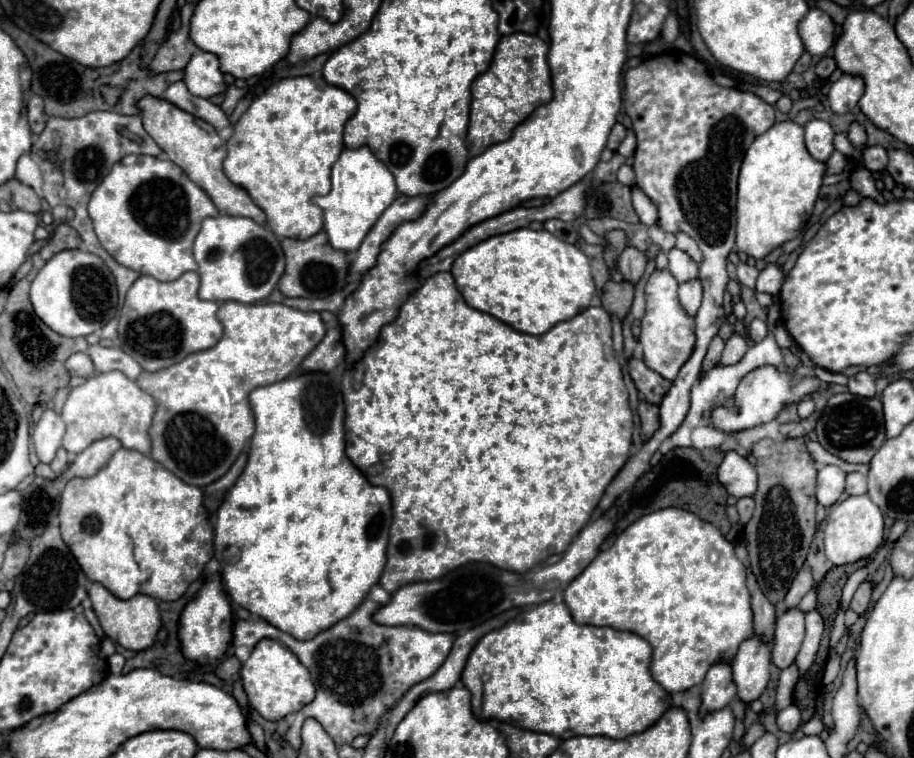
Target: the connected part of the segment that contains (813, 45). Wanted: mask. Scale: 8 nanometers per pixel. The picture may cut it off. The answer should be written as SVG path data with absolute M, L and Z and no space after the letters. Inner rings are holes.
M812 7L804 15L804 19L798 23L798 33L802 37L804 49L810 51L810 55L822 57L834 45L834 23L818 7Z

